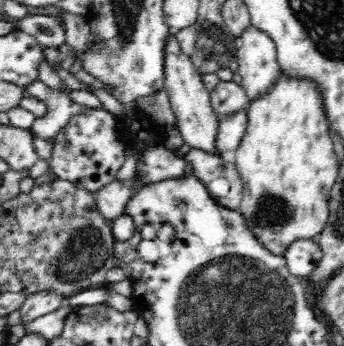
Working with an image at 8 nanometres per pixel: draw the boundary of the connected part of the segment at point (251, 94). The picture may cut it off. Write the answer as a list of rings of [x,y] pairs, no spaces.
[[[252,24],[239,36],[235,59],[249,100],[262,97],[274,86],[281,74],[275,43]]]

